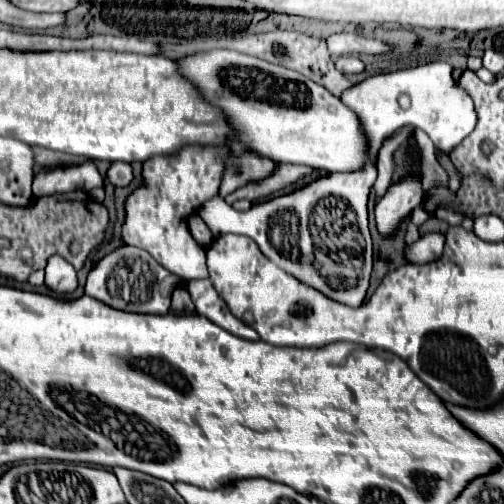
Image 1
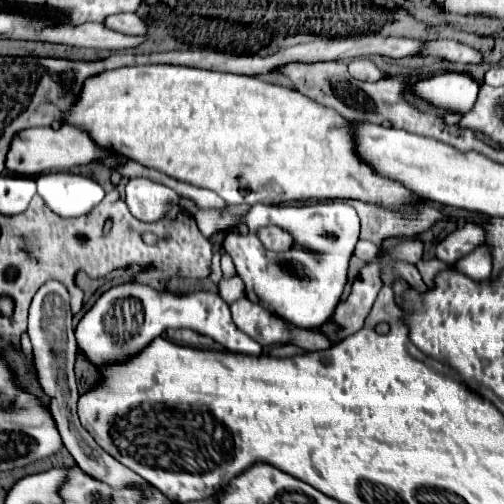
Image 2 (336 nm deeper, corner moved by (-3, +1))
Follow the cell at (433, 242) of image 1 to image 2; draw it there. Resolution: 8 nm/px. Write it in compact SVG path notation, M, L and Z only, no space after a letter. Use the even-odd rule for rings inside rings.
M466 223L464 227L452 231L450 235L446 235L444 241L438 243L436 257L448 265L454 265L480 243L484 243L484 231L474 223Z

